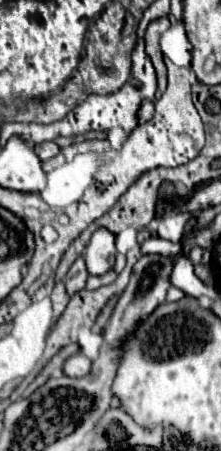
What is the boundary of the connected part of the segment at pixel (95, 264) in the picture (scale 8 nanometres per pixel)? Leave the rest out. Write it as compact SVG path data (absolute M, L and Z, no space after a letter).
M98 228L92 234L92 238L86 246L86 252L84 252L88 272L94 276L108 272L114 266L114 254L116 254L114 234L106 228Z

